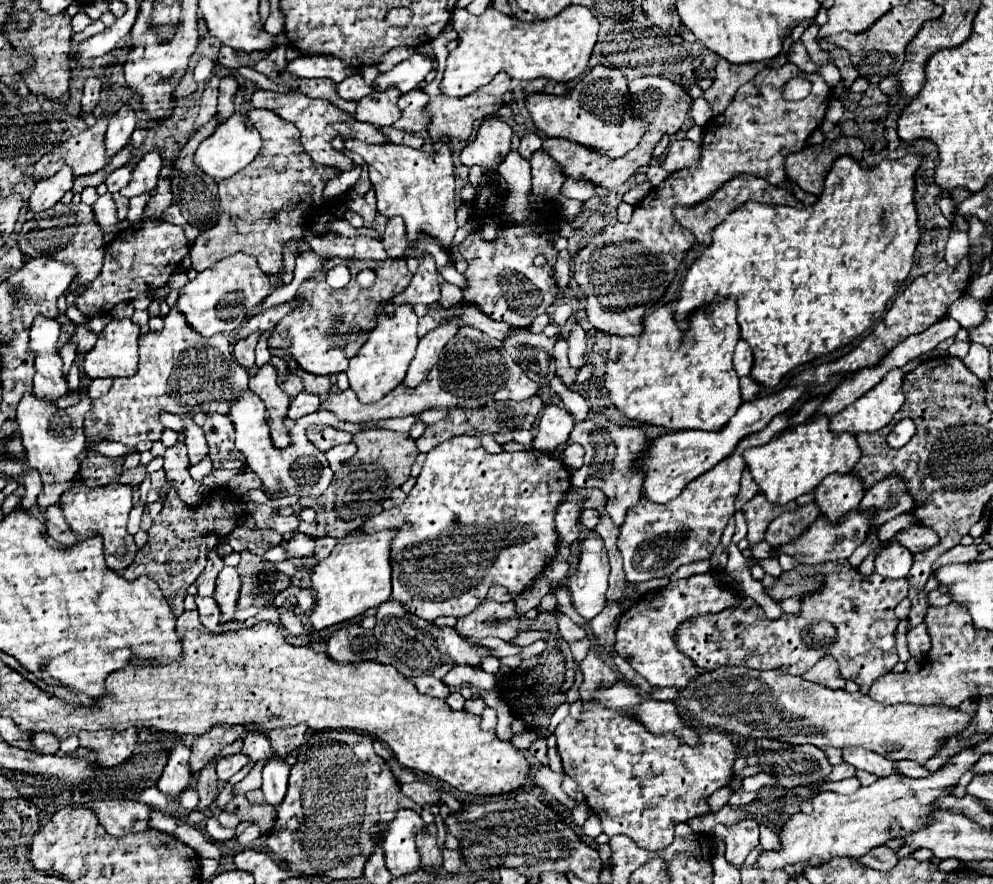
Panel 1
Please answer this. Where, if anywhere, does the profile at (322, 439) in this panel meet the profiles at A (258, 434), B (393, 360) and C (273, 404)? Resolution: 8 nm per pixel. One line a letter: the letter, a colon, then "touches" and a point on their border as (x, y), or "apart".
A: touches (315, 444)
B: apart
C: apart

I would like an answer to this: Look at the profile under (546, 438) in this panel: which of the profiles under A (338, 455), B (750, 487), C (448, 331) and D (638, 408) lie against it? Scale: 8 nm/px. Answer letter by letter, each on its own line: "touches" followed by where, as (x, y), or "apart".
A: apart
B: apart
C: apart
D: apart

